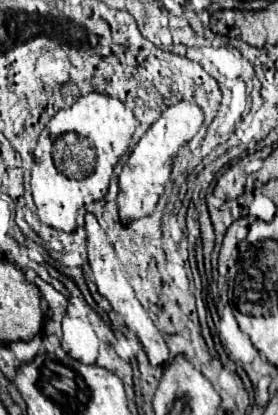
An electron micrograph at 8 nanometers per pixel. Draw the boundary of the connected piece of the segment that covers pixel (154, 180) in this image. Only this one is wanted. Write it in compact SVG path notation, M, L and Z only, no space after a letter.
M180 101L164 109L160 119L144 133L144 137L138 141L138 145L130 153L130 159L118 177L118 185L120 185L118 211L120 211L122 225L128 225L136 219L152 215L160 195L164 193L170 181L170 171L172 171L172 163L178 149L184 147L200 131L202 121L204 121L204 115L198 105L190 101Z

